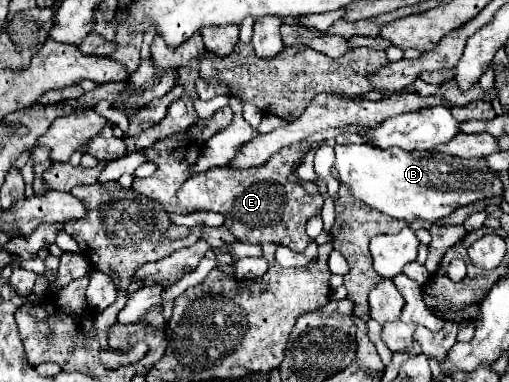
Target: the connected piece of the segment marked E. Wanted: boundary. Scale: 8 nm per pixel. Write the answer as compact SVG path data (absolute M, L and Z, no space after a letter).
M336 131L320 133L320 137L312 137L312 141L304 141L304 145L292 145L292 149L282 149L276 157L270 157L266 165L256 169L210 169L206 173L190 177L176 193L178 205L190 211L216 211L226 217L224 225L230 233L242 243L278 243L290 247L296 253L304 253L310 245L310 237L304 231L306 221L320 213L322 209L322 195L308 195L300 183L296 181L294 167L298 165L300 157L310 149L312 143L336 137Z

